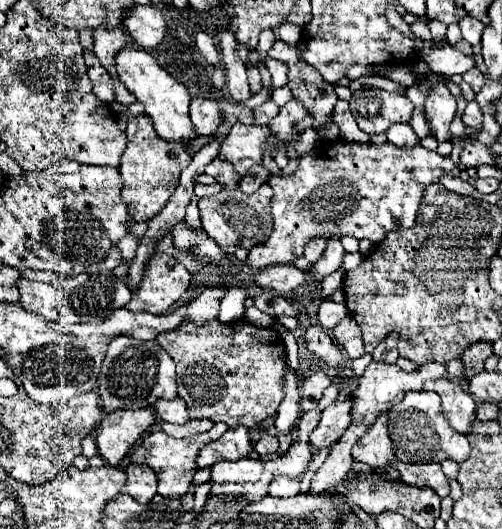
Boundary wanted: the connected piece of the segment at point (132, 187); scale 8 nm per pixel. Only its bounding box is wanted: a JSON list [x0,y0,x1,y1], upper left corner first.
[120,114,190,222]

